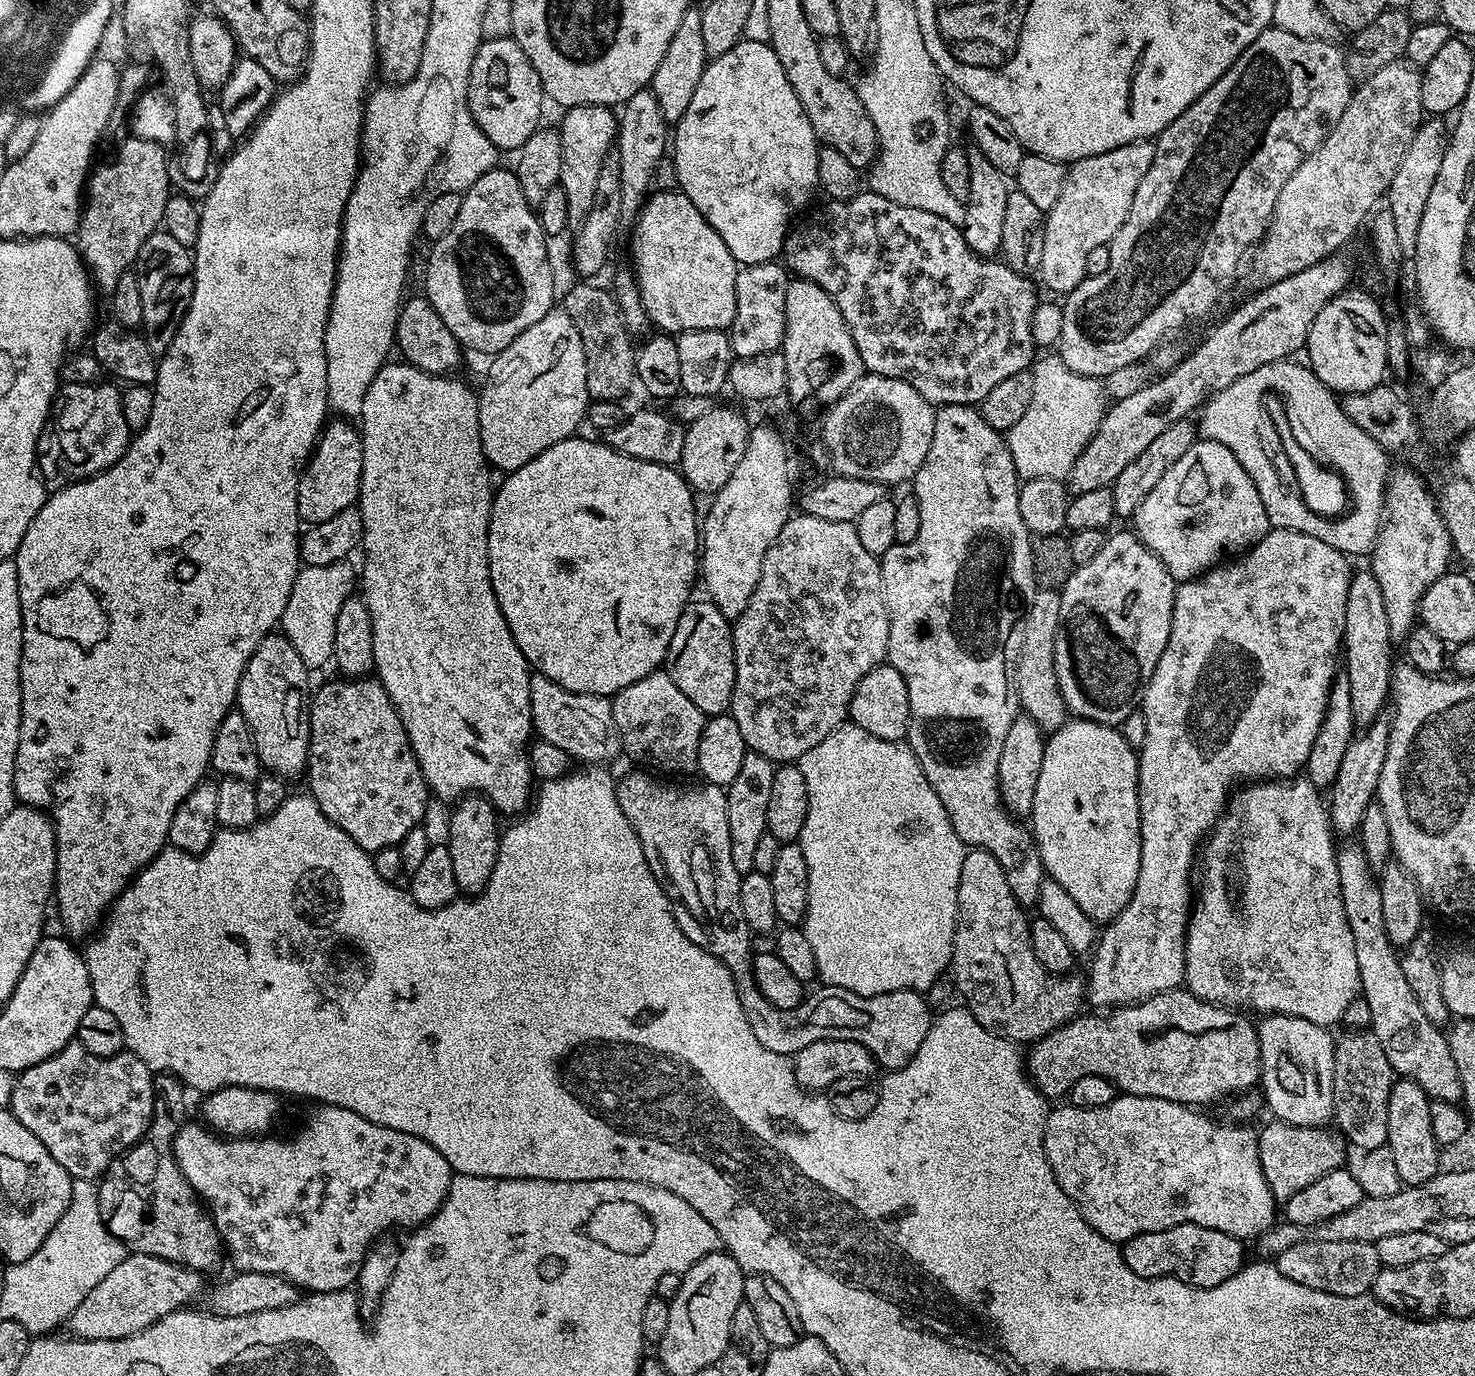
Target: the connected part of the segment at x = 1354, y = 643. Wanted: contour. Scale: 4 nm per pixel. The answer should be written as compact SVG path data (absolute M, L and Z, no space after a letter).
M1371 570L1353 571L1350 588L1346 594L1346 622L1344 623L1344 642L1342 645L1342 672L1350 682L1350 714L1353 715L1355 727L1363 730L1369 728L1381 717L1380 710L1389 701L1392 686L1392 647L1394 641L1390 626L1386 626L1386 606L1382 603L1382 590L1378 587L1378 578Z

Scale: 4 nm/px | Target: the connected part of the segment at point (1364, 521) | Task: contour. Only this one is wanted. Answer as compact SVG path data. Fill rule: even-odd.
M1292 358L1270 362L1266 366L1258 366L1258 370L1251 371L1243 378L1238 378L1238 382L1230 382L1226 390L1216 393L1203 405L1199 413L1200 420L1198 419L1199 435L1206 440L1222 442L1222 446L1226 446L1226 450L1230 450L1230 454L1242 462L1242 470L1246 470L1246 474L1250 474L1250 482L1258 486L1258 498L1262 498L1262 506L1272 528L1310 534L1310 538L1318 538L1326 542L1326 546L1334 546L1352 558L1363 552L1364 555L1371 553L1372 542L1382 523L1382 513L1378 511L1378 490L1385 488L1378 488L1378 484L1384 484L1380 481L1380 472L1382 466L1390 466L1389 453L1378 446L1378 442L1374 442L1374 438L1370 438L1362 426L1354 426L1354 422L1346 418L1337 393L1325 386L1312 373L1311 367L1303 363L1295 364L1296 362ZM1264 388L1276 388L1283 392L1286 418L1293 435L1300 438L1300 442L1310 448L1313 455L1340 468L1348 477L1358 504L1352 518L1346 520L1342 518L1342 513L1336 515L1339 520L1344 520L1338 524L1338 528L1330 528L1324 522L1328 517L1324 512L1310 510L1302 488L1296 489L1294 476L1288 472L1284 462L1284 452L1280 452L1276 445L1275 435L1270 434L1266 416L1268 404L1260 406L1260 392ZM1344 524L1348 524L1348 528L1344 528Z

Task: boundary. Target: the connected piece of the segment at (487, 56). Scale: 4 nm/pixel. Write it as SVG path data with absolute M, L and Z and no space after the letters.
M484 40L474 58L468 83L468 105L476 125L497 150L518 150L541 127L540 111L546 105L544 88L534 66L515 40Z

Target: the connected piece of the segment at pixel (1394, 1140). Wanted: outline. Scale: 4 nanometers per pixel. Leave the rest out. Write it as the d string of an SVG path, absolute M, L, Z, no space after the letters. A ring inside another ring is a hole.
M1397 1079L1390 1090L1388 1109L1386 1110L1386 1147L1394 1154L1401 1185L1421 1184L1434 1178L1441 1171L1441 1145L1436 1143L1434 1130L1430 1130L1430 1106L1432 1101L1413 1080Z

